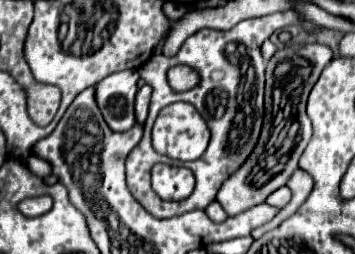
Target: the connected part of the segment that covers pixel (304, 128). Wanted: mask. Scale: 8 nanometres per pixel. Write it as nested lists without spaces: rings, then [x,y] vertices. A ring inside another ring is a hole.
[[[296,44],[296,60],[270,60],[266,66],[266,114],[264,114],[264,126],[262,126],[262,134],[260,134],[260,142],[256,144],[254,152],[250,154],[250,158],[246,160],[246,164],[236,170],[220,188],[216,200],[220,202],[220,206],[226,210],[228,216],[236,216],[252,206],[258,206],[262,202],[266,202],[266,198],[278,190],[280,186],[286,186],[288,176],[292,176],[292,172],[296,172],[298,168],[298,160],[304,152],[304,148],[308,146],[308,140],[312,136],[312,124],[308,120],[306,114],[306,98],[312,90],[312,86],[316,84],[320,72],[324,70],[324,66],[332,60],[332,50],[328,46],[322,44]],[[278,66],[286,66],[284,72],[276,72]]]

